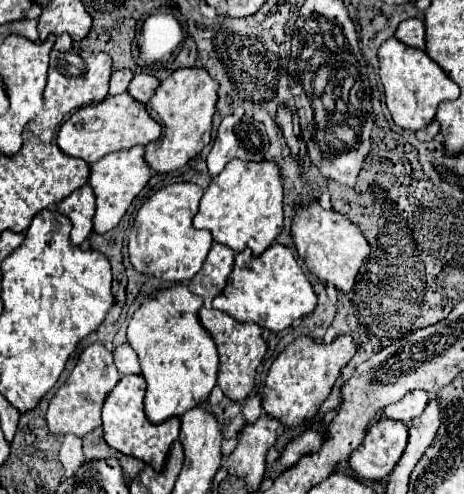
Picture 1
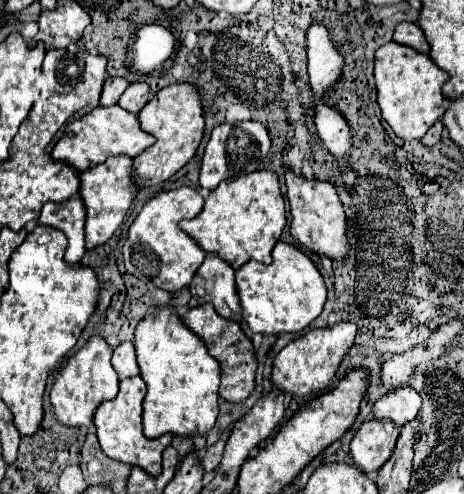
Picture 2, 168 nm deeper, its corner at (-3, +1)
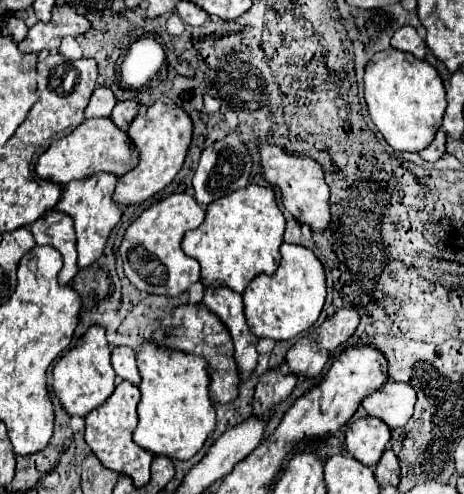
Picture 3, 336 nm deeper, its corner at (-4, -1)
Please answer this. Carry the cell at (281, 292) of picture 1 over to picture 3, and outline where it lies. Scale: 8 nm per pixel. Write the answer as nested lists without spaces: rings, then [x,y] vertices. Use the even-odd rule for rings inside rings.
[[[298,244],[280,246],[280,266],[272,276],[256,276],[256,280],[244,292],[244,312],[248,326],[258,338],[290,340],[300,332],[306,332],[320,316],[326,298],[326,276],[322,262],[316,254]]]

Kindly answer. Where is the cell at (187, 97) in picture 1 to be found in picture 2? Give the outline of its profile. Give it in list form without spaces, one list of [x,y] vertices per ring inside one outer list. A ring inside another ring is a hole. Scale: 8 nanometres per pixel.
[[[131,82],[129,88],[123,92],[119,98],[119,106],[125,110],[137,114],[141,108],[139,122],[141,128],[157,138],[157,142],[141,152],[135,158],[133,164],[133,178],[139,186],[153,186],[159,182],[169,180],[177,170],[181,170],[197,152],[201,140],[203,140],[203,130],[205,130],[205,112],[203,112],[203,102],[201,102],[201,92],[195,84],[189,82],[179,82],[179,84],[169,84],[161,88],[151,100],[149,100],[149,84],[145,82]]]

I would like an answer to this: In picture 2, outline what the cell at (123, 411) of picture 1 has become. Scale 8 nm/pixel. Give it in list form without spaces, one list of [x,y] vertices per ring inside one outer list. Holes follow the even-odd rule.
[[[141,376],[121,380],[119,394],[113,400],[107,400],[97,408],[93,424],[95,424],[95,434],[99,438],[99,444],[107,456],[119,462],[131,464],[131,466],[145,468],[145,472],[149,472],[151,476],[159,476],[161,474],[161,454],[171,444],[173,434],[163,434],[161,438],[153,438],[153,440],[143,434],[141,402],[145,398],[145,390],[147,388]]]

